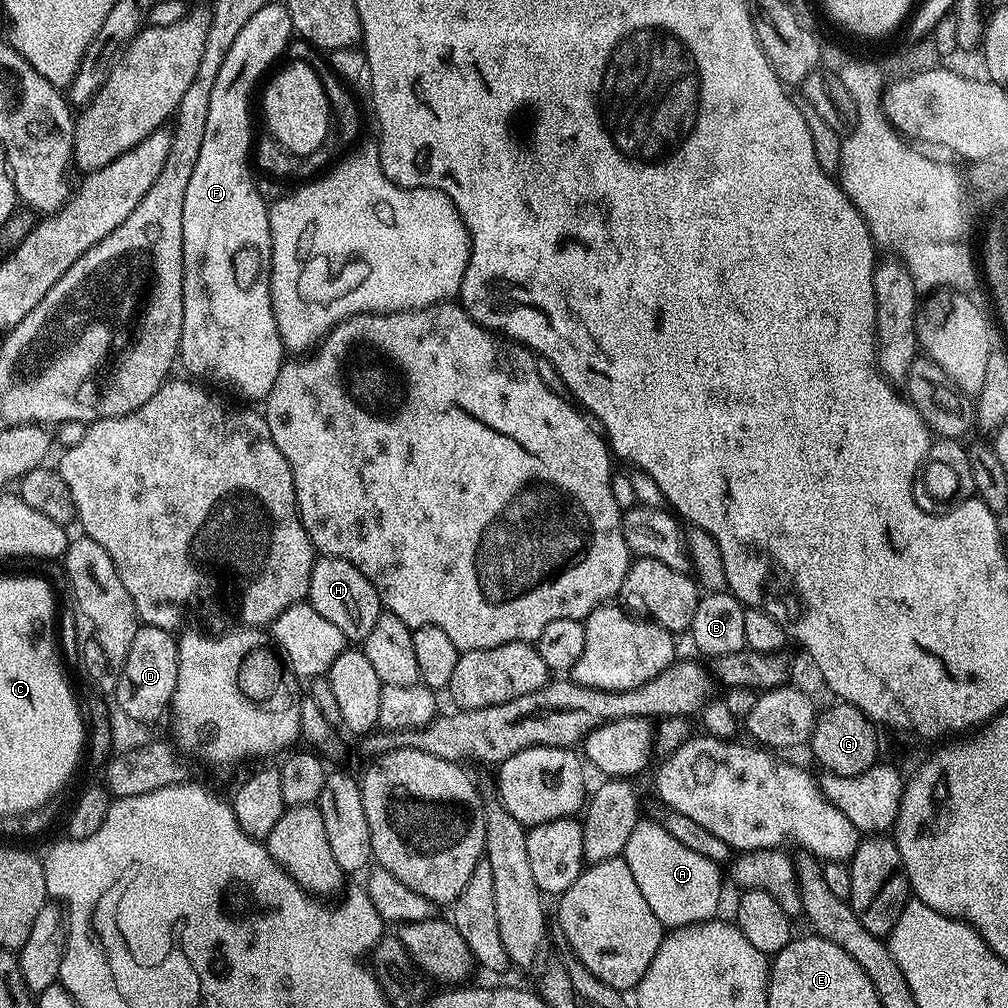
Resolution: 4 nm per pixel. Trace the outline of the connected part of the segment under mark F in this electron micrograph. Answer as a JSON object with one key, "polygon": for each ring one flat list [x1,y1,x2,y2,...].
{"polygon":[[269,2,242,26,238,38,234,38,234,46,226,54,222,62,222,70,218,70,218,78,214,82,214,90,210,90,210,114,206,114,206,134,202,134,202,150,198,150,198,163,194,165,194,174,190,174,190,182,186,185,186,198,182,202,182,254,184,255,184,301,182,302,182,334,180,335,180,351,178,353,179,367,184,367,189,377,203,382,205,385,217,384,236,396,245,396,248,400,263,401,270,394,270,386,274,386,274,378,278,378,278,370,286,362,286,349,280,340,278,326,272,309,272,295,270,294,270,274,272,273,272,239,270,238,269,205,264,204,264,196,256,189,256,180,252,177,250,167,250,153,254,148,252,136,252,116,248,113,248,99,252,91,261,83,260,75,267,70,284,52,288,39,293,39,292,19,287,8,280,2]]}

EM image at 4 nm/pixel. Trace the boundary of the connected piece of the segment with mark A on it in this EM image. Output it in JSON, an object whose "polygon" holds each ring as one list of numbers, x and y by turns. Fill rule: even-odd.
{"polygon":[[641,819,630,834,622,853,638,890,642,890,654,918,665,929,681,928,687,924,703,924,717,915,720,908,720,872,721,869,710,858,682,846,674,834,670,834,655,819]]}

